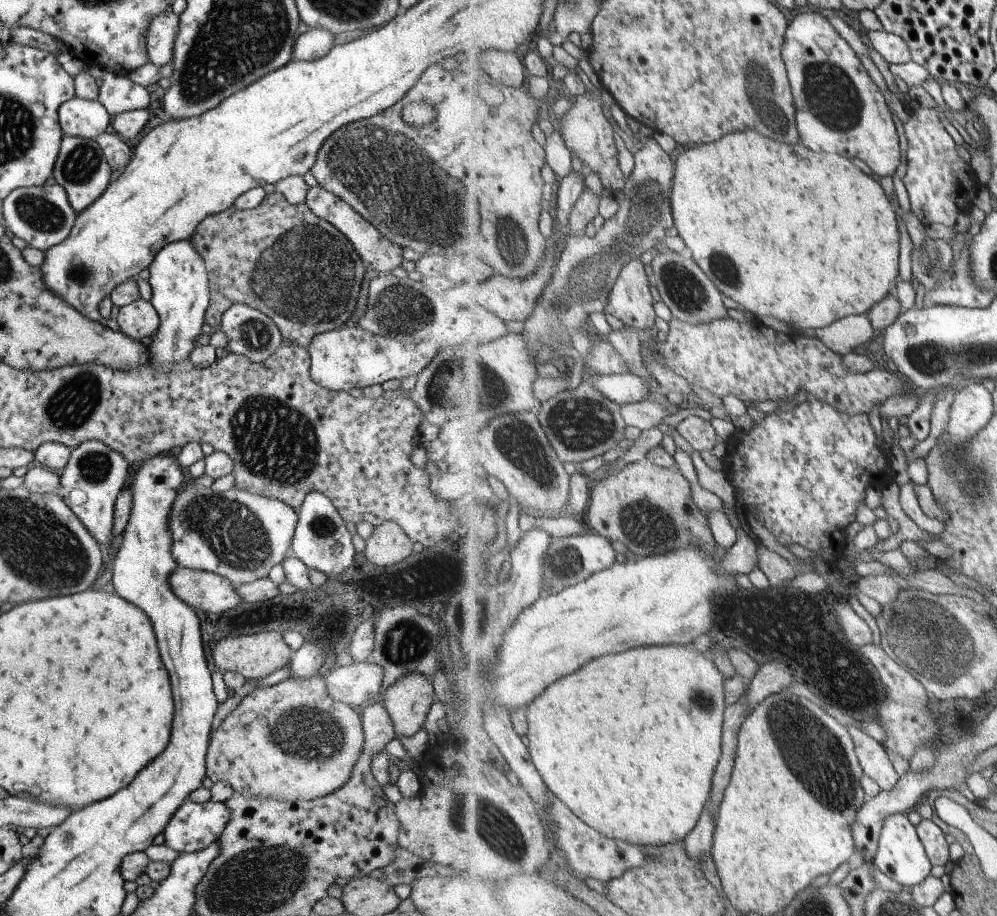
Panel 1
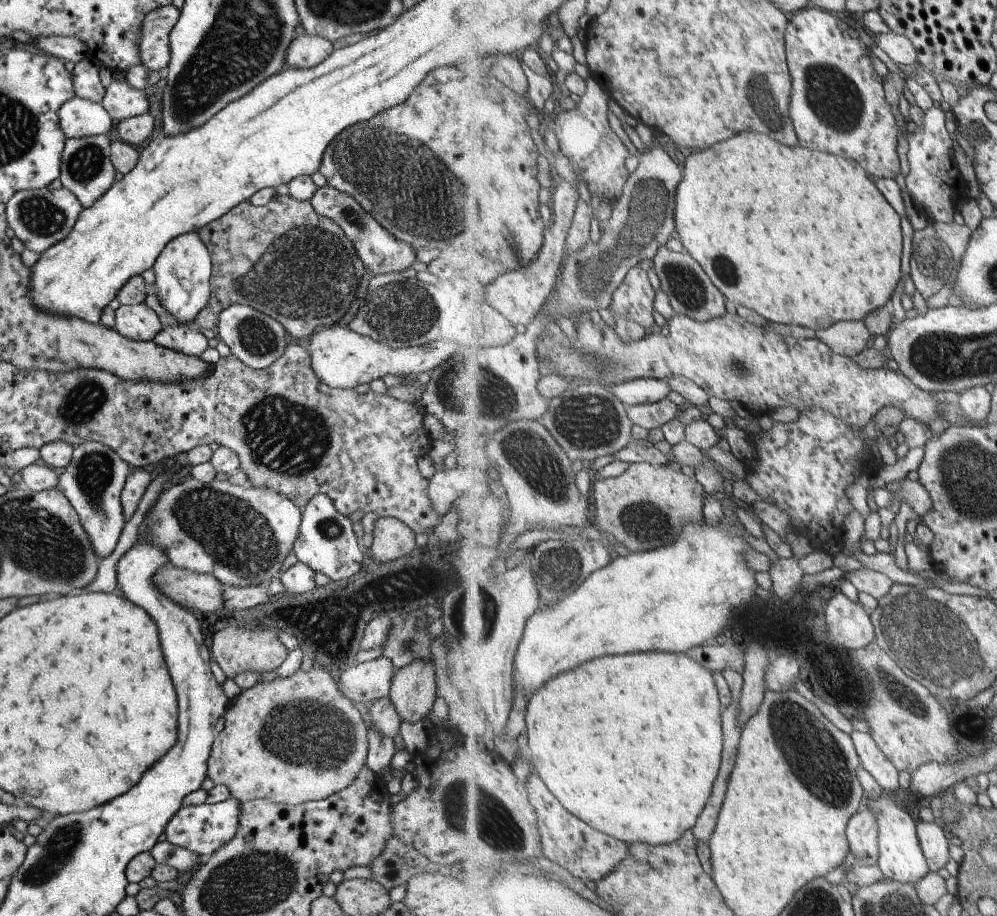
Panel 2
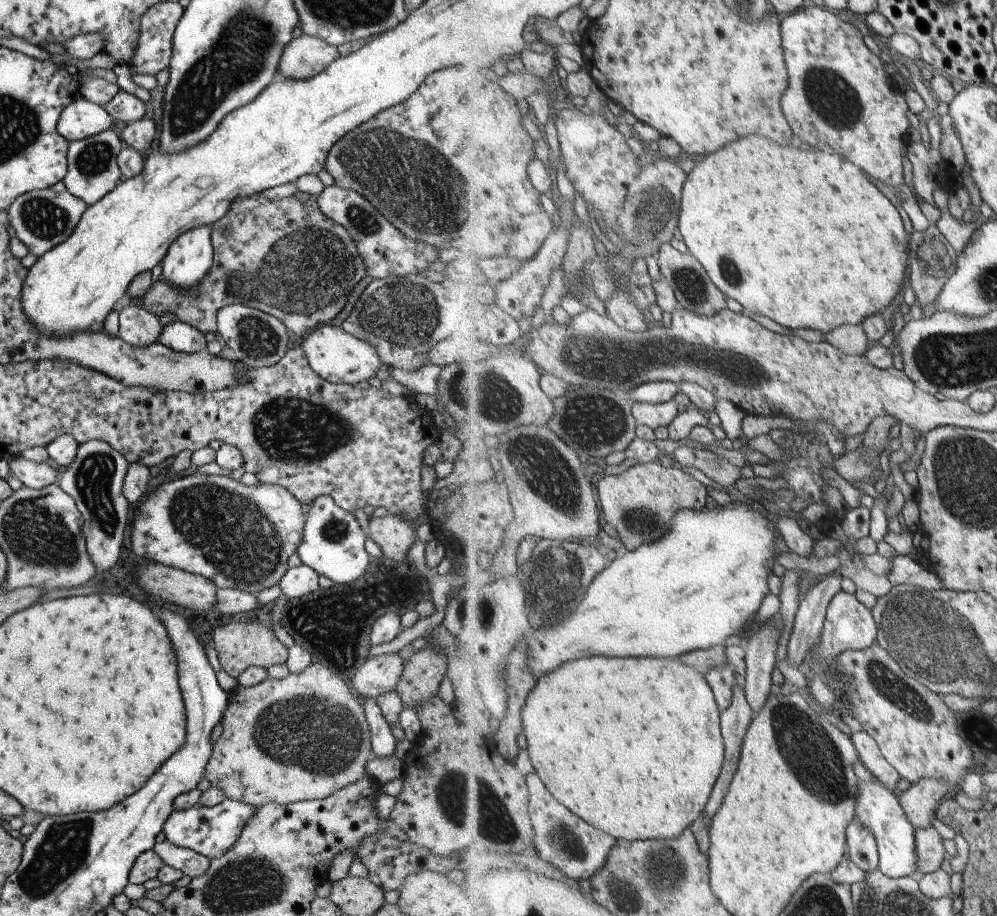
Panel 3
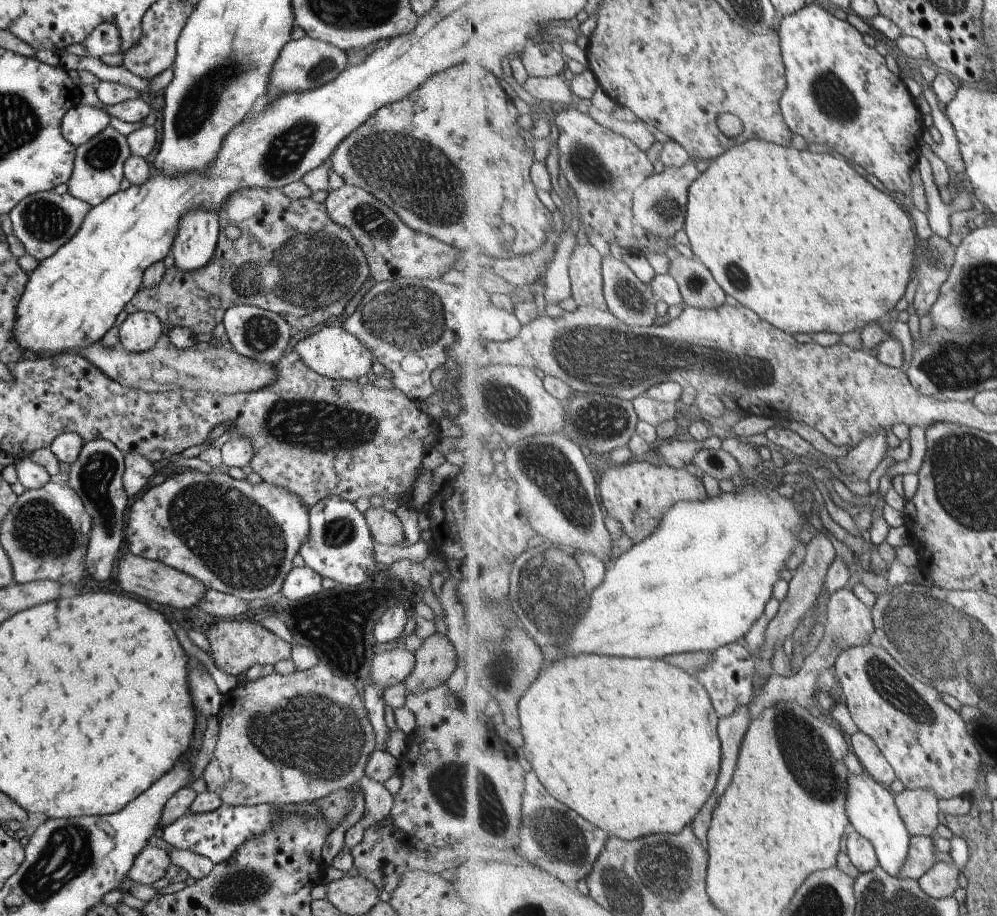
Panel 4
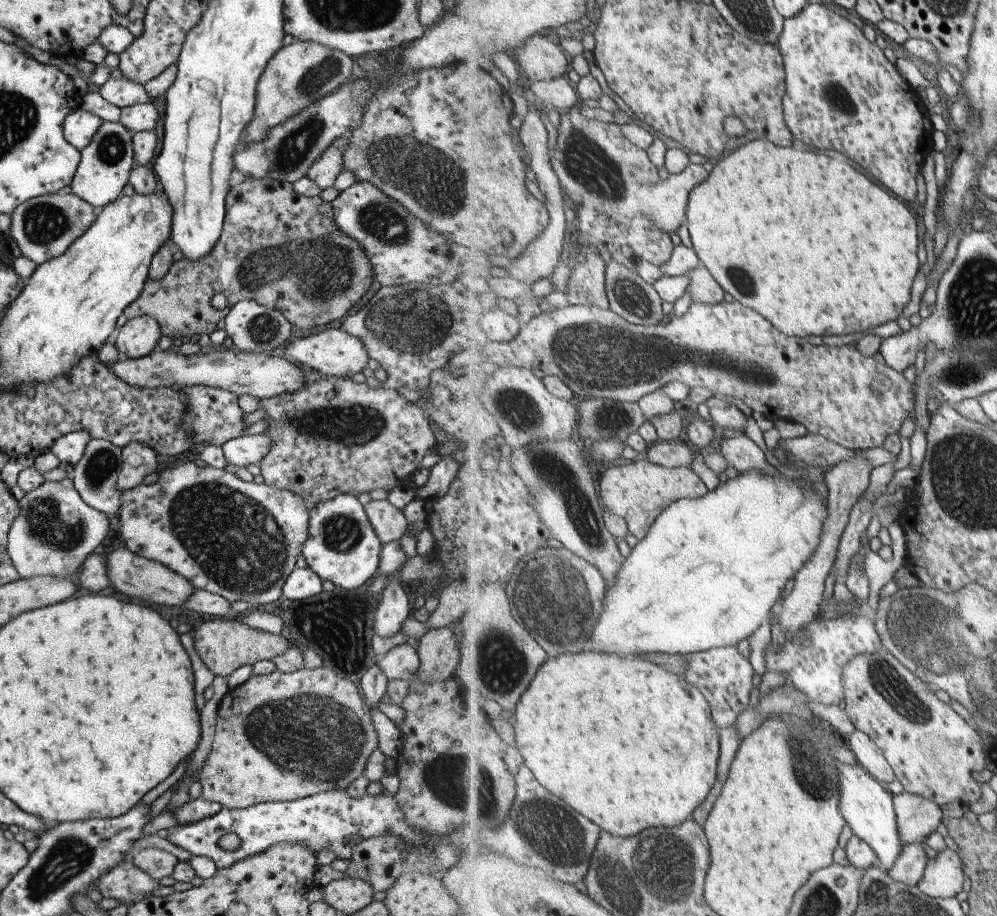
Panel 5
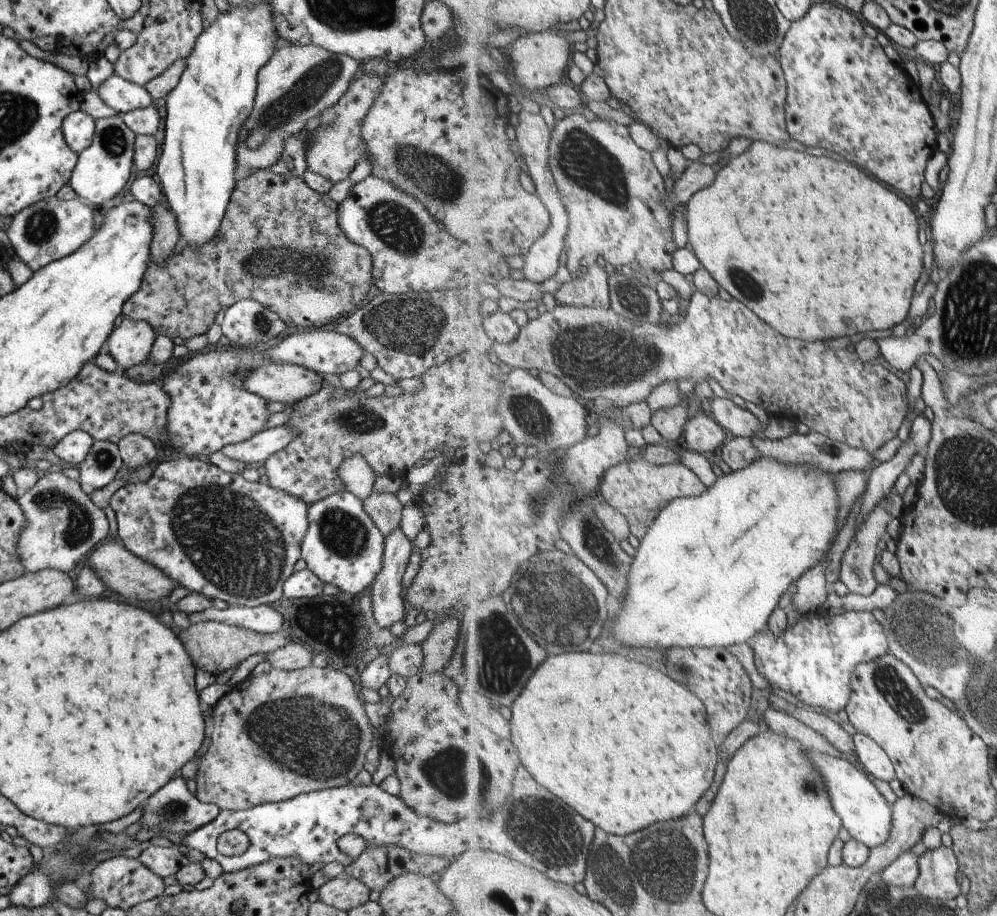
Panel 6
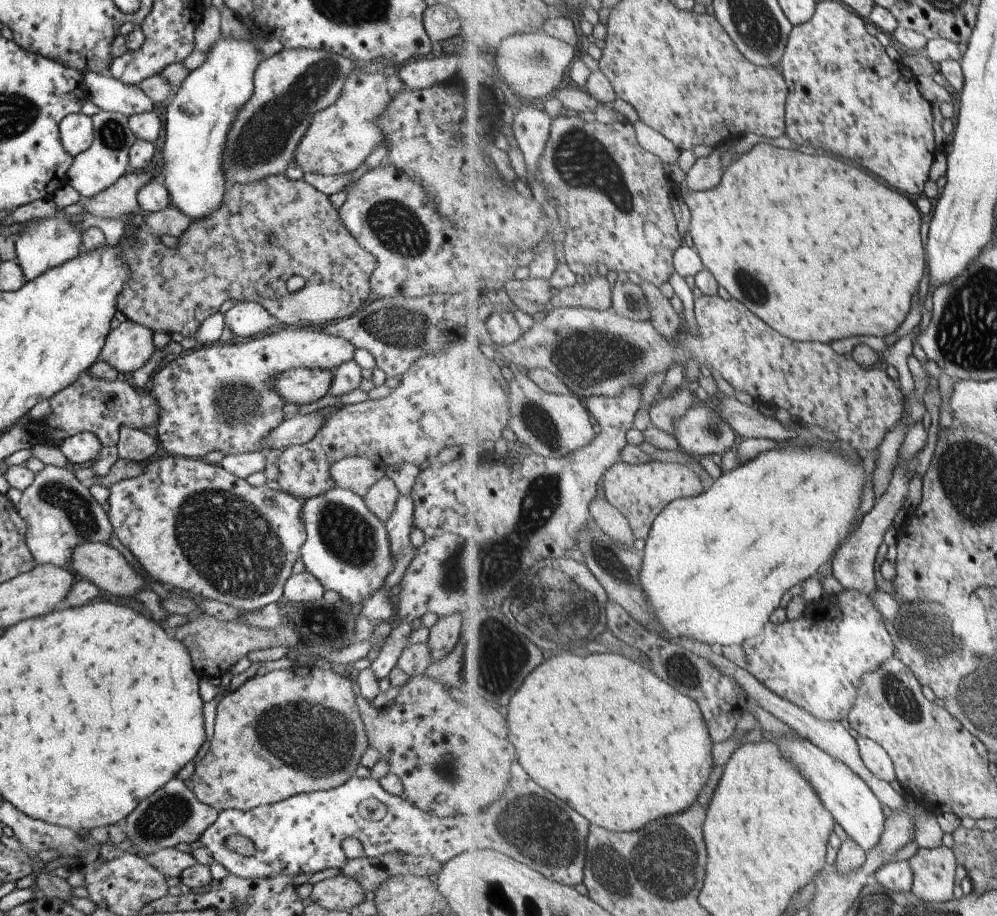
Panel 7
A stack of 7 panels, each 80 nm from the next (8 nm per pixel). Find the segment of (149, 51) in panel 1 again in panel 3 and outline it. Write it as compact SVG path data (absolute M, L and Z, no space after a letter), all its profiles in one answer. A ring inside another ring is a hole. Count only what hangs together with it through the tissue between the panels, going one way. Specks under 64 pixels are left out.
M161 1L150 6L139 19L139 34L134 54L131 55L127 67L130 74L151 74L155 76L160 70L168 68L172 53L172 36L181 18L184 8L177 2Z

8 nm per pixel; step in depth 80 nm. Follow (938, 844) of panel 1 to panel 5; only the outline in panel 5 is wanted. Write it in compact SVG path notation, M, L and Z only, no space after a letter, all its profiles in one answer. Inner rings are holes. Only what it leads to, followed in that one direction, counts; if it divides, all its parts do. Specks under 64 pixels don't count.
M913 843L905 846L898 860L887 871L897 882L918 886L925 874L928 860L923 846Z

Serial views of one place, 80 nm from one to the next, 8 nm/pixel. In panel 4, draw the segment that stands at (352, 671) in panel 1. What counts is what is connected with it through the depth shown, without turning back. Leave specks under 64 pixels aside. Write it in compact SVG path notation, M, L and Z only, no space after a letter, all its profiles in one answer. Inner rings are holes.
M400 643L394 644L375 652L367 678L385 690L407 678L413 665L414 653L407 651Z

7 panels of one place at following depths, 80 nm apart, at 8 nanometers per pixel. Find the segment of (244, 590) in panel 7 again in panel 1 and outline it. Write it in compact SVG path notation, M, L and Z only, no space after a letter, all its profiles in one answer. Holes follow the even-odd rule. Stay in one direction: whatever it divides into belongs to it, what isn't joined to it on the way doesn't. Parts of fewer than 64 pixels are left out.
M188 483L175 493L167 517L171 537L171 556L177 566L207 571L226 578L232 588L267 577L267 572L288 555L290 542L296 527L296 509L276 498L232 487L224 492L213 492L203 485Z

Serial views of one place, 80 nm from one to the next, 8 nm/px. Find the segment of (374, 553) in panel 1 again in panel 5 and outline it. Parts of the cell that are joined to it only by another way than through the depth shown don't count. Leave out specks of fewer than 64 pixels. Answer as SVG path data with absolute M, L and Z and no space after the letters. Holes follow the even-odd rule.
M386 498L370 499L362 507L370 522L370 528L378 536L381 546L394 540L399 541L406 532L406 520L402 511L391 505Z

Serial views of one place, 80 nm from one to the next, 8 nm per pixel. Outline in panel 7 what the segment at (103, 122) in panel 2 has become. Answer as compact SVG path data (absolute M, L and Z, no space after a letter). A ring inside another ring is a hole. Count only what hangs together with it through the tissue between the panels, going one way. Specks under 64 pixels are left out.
M71 113L58 122L58 137L63 150L72 158L87 150L92 141L92 120L83 113Z

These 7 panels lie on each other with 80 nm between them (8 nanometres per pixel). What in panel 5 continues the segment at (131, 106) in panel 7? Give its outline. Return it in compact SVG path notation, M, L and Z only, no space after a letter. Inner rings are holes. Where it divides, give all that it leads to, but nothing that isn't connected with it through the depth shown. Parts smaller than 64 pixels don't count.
M125 77L120 79L107 78L98 88L103 100L113 104L117 109L149 102L149 95L145 92L144 86L134 83Z

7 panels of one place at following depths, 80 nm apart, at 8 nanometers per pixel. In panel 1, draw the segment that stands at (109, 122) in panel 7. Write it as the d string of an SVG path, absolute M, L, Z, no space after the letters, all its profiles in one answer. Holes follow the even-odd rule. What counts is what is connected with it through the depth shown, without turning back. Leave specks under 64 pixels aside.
M62 136L59 152L53 165L52 177L57 185L63 187L67 200L76 213L86 209L106 189L111 182L109 180L111 172L112 169L95 139Z

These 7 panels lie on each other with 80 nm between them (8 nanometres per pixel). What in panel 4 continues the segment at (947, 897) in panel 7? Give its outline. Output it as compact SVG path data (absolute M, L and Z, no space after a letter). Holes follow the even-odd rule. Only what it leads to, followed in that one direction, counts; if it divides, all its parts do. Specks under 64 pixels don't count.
M939 861L918 881L922 889L936 899L952 897L959 888L959 872L961 871L953 861Z

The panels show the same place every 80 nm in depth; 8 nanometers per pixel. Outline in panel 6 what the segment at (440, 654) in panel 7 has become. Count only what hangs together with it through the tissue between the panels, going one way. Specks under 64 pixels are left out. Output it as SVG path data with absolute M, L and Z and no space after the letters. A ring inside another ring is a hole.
M447 615L434 624L427 637L420 644L422 648L421 671L439 673L450 661L458 635L458 615Z

